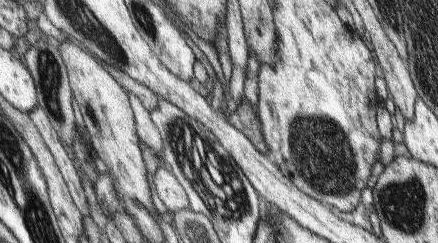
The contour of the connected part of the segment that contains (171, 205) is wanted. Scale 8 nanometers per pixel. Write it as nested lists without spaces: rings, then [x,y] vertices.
[[[159,165],[154,172],[153,189],[161,203],[171,213],[188,209],[188,200],[183,187],[164,165]]]

